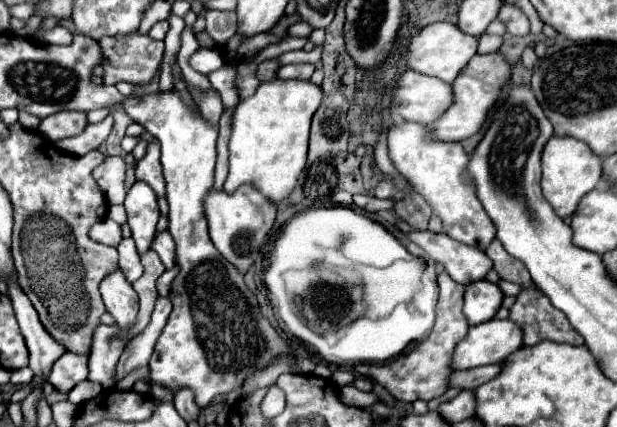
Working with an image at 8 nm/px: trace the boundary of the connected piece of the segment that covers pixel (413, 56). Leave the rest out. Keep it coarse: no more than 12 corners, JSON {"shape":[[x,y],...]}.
{"shape":[[432,23],[408,41],[408,69],[452,83],[478,39]]}

